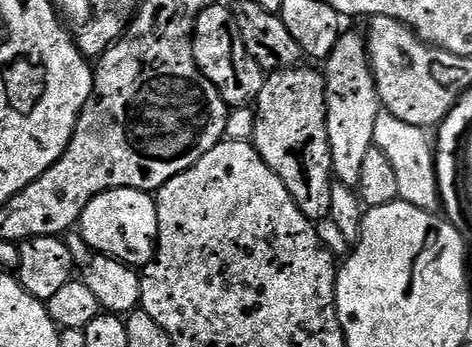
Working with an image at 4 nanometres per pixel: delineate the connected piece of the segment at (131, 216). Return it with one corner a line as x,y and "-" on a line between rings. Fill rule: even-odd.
110,189
90,201
82,213
78,230
98,255
109,255
130,266
142,269
156,256
158,213
156,200
147,191
138,189

